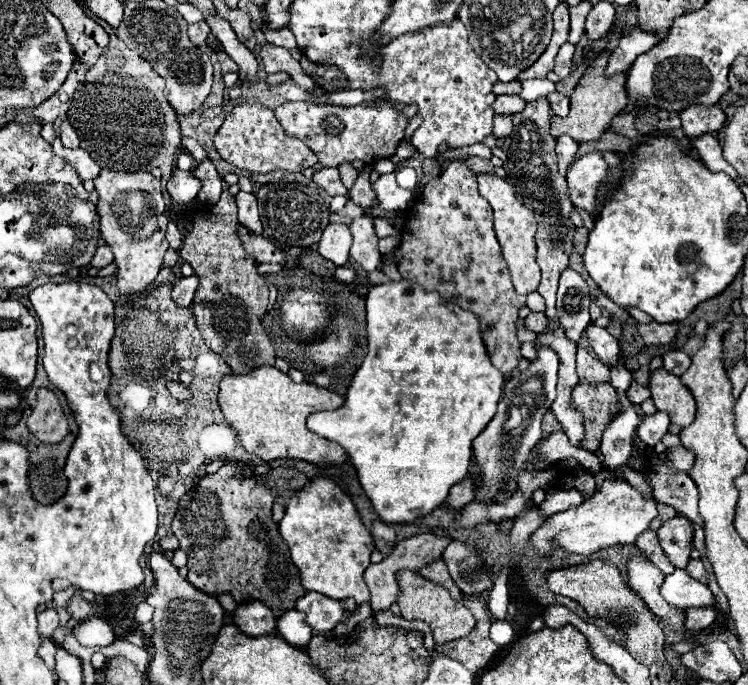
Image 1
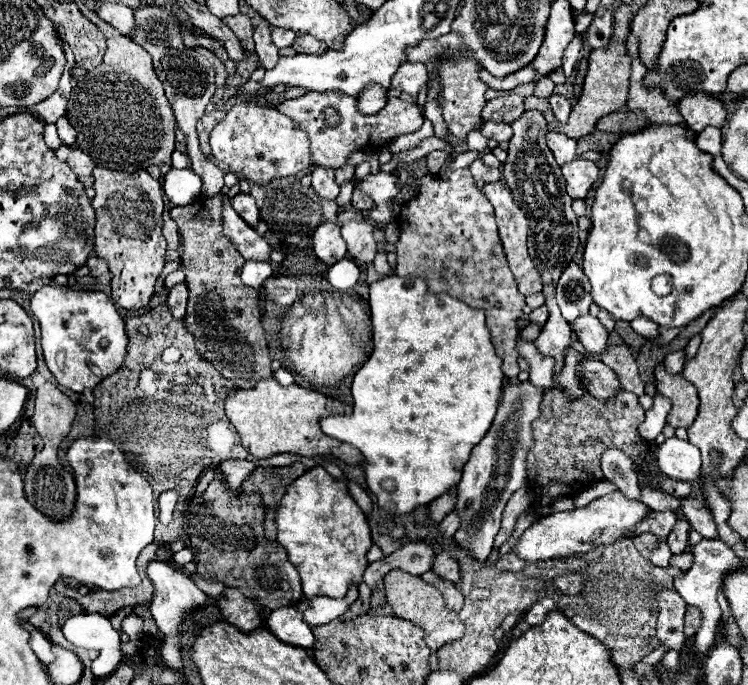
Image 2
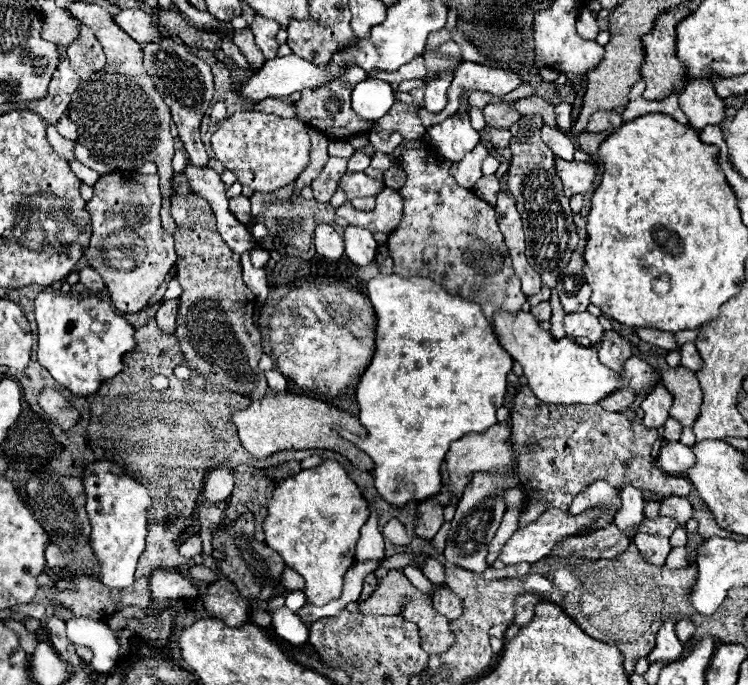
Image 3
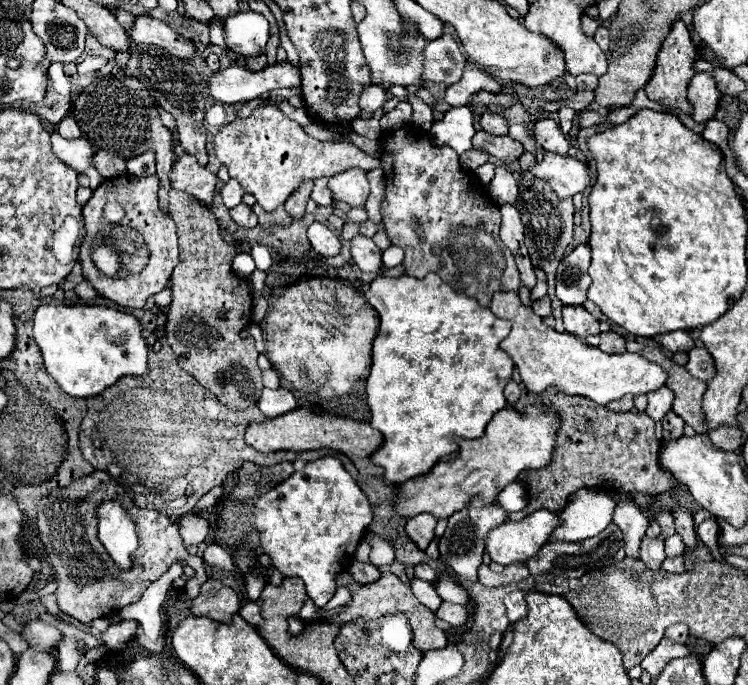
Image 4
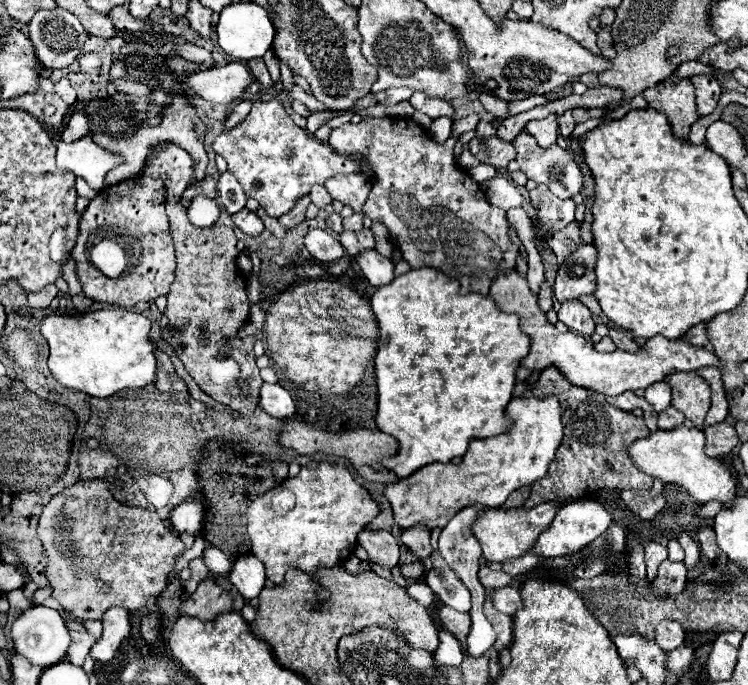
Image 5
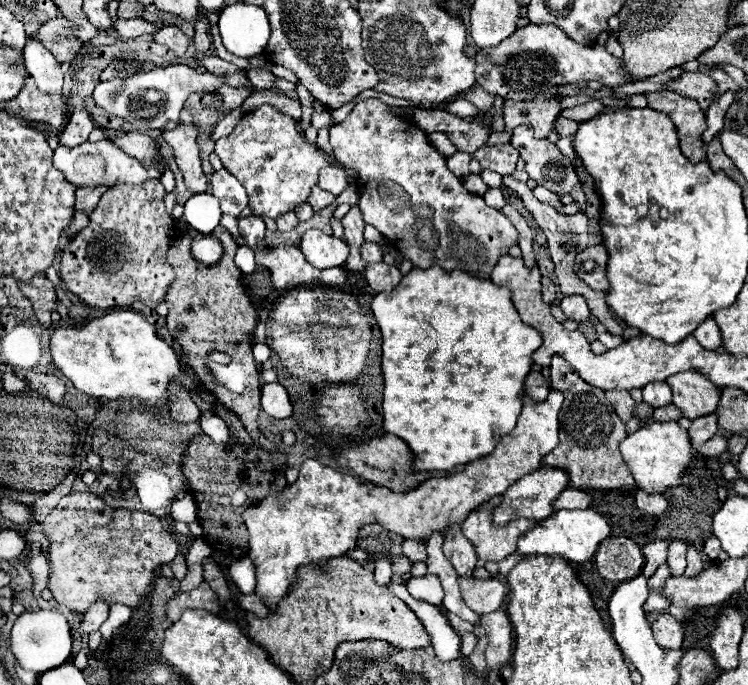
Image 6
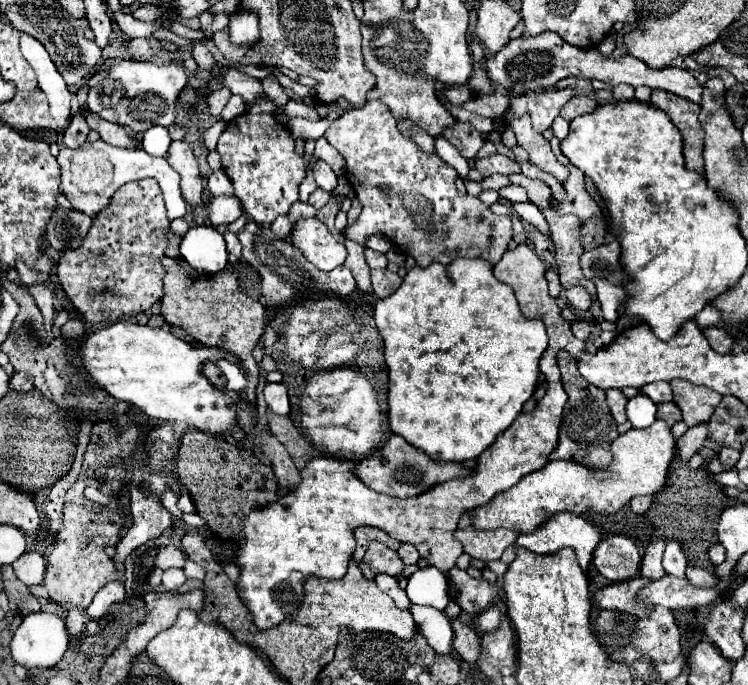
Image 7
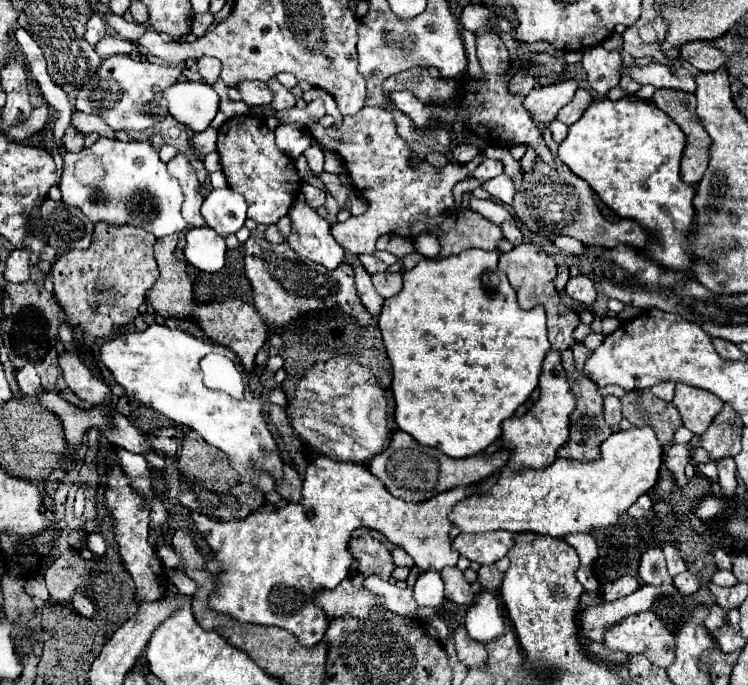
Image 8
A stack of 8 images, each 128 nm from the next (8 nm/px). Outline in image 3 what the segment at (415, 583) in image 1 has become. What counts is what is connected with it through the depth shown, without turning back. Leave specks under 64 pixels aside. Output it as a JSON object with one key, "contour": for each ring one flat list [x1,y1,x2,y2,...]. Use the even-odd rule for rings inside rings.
{"contour":[[388,570,388,576,380,580,378,588,370,594,370,598,364,602,358,602,358,610,362,614,370,614,370,616,398,614,398,616,404,616,406,620,414,622,418,626,418,632,420,632,422,650,426,650,428,654,442,654,454,644,454,636,450,632,448,618,438,614,432,608,432,600,426,594,422,594,418,588,414,588,400,570]]}

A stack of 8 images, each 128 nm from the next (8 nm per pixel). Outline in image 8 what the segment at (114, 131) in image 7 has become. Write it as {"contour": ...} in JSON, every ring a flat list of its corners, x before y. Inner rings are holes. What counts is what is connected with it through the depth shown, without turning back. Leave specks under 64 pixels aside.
{"contour":[[74,112,72,114,72,122,70,122,76,130,84,132,84,136,88,134,100,134,104,138,114,138,114,130,108,128,104,124,104,120,100,120,100,116,92,116,92,114,80,114,80,112]]}

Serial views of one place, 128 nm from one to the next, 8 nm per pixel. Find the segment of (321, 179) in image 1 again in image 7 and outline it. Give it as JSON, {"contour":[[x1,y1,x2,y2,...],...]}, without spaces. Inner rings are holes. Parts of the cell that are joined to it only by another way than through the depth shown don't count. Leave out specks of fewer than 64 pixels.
{"contour":[[316,188,316,190,310,194,308,204,312,204,314,208,322,208,328,200,330,200,330,192,324,192,322,188]]}

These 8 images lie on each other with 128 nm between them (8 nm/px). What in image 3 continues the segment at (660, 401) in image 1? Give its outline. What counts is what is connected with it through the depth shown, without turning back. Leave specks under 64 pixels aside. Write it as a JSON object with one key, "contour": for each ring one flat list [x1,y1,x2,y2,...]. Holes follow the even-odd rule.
{"contour":[[644,356,652,366,660,368,662,384,674,396,674,406,670,408,670,416,676,418,682,426,692,428,700,414,702,390,696,374,684,366,670,368,662,356]]}

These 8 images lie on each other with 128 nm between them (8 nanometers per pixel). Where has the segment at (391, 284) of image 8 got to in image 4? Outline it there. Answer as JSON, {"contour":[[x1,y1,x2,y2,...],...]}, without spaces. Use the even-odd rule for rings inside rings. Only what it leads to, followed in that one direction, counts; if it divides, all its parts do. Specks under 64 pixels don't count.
{"contour":[[356,236,352,242,352,260,362,272,370,272,374,276,380,276,382,272,382,250,364,236]]}

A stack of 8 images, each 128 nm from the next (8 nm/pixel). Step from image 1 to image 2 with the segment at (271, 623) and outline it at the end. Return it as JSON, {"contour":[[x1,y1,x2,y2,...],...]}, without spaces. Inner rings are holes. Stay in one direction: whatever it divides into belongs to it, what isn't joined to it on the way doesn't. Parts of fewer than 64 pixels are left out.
{"contour":[[224,588,222,596,216,600,216,606,220,608,226,622,236,626,242,632,250,632,250,630,260,628,264,624,254,602,248,600,240,590]]}

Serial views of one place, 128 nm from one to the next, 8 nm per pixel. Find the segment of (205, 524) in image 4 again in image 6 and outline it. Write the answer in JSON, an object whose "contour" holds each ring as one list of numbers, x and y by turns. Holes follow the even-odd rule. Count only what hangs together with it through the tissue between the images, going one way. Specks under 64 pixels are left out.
{"contour":[[186,494,184,498,174,500,170,514,172,514,174,520,182,520,182,522,186,522,186,524,196,522,196,520,198,520,198,508,196,508,194,498,192,498,190,494]]}

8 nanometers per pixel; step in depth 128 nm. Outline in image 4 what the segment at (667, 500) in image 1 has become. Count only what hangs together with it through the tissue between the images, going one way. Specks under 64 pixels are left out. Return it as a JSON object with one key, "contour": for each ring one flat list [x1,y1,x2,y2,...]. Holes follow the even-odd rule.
{"contour":[[710,518,710,520,704,520,702,524,698,524,696,534,710,548,712,558,718,560,720,554,718,554,718,524,716,524,716,518]]}

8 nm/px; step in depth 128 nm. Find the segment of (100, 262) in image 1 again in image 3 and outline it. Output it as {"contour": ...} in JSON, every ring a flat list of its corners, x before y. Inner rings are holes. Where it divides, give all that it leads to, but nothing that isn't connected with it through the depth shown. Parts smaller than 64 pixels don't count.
{"contour":[[86,266,86,268,80,272,80,282,82,282,88,290,92,290,92,292,98,292,98,290,104,288,104,282,102,282,100,274,98,274,96,270,92,270,90,266]]}

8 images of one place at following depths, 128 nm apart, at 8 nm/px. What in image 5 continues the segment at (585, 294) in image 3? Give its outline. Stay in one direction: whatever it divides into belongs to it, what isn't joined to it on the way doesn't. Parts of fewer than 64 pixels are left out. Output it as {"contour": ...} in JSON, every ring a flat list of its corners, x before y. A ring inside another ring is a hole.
{"contour":[[592,244,580,246,556,274,554,296,558,302,574,300,580,294,592,294,596,290,596,258,598,250]]}

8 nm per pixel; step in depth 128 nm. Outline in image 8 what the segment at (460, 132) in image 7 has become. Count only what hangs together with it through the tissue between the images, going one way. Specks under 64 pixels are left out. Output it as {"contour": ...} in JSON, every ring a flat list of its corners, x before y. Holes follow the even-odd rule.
{"contour":[[470,144,456,146,456,148,452,148,452,156,454,156,460,164,466,164,466,162,472,162,474,156,478,156,478,148,476,148,476,146,470,146]]}

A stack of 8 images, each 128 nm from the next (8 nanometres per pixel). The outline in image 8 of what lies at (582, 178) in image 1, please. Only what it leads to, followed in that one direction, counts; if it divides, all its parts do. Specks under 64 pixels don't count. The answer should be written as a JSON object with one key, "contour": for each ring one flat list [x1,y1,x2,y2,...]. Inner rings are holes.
{"contour":[[482,30,476,34,476,56,482,68,484,78,470,78,468,74,464,74,458,80,458,94,456,98,448,100,448,102,422,102,418,100,410,90,394,90,388,92,390,102,394,104,394,108,398,108,400,112,404,112,418,130,428,130,432,126,444,126,444,128,452,128,456,122,462,122,466,128,470,128,478,138,486,140,492,146,498,148,508,148,514,144,526,144,532,146,536,150,536,154,552,168,556,168,554,164,554,156,548,150,548,146,542,140,542,132,536,128,536,124,530,118,530,112,524,108,524,96,522,94,514,94,508,90,508,64,510,64,510,56,506,46,502,44,500,36,496,36,490,30]]}

